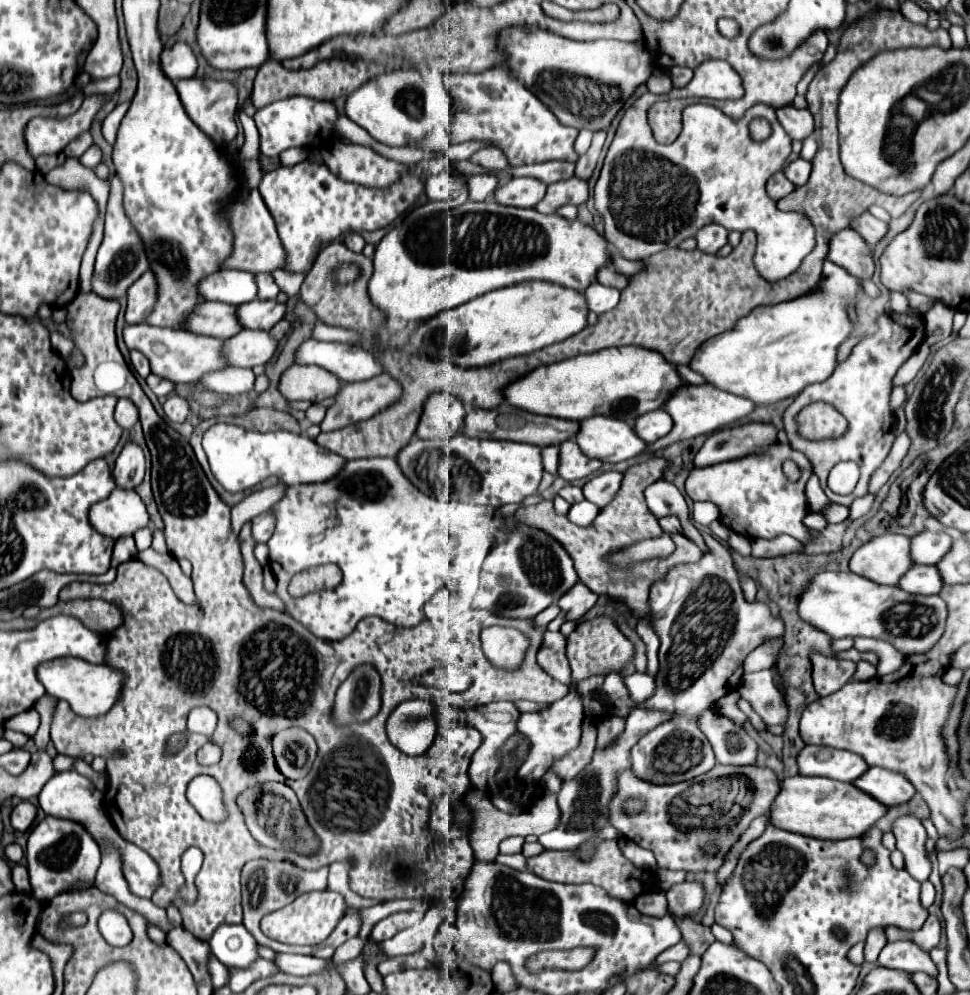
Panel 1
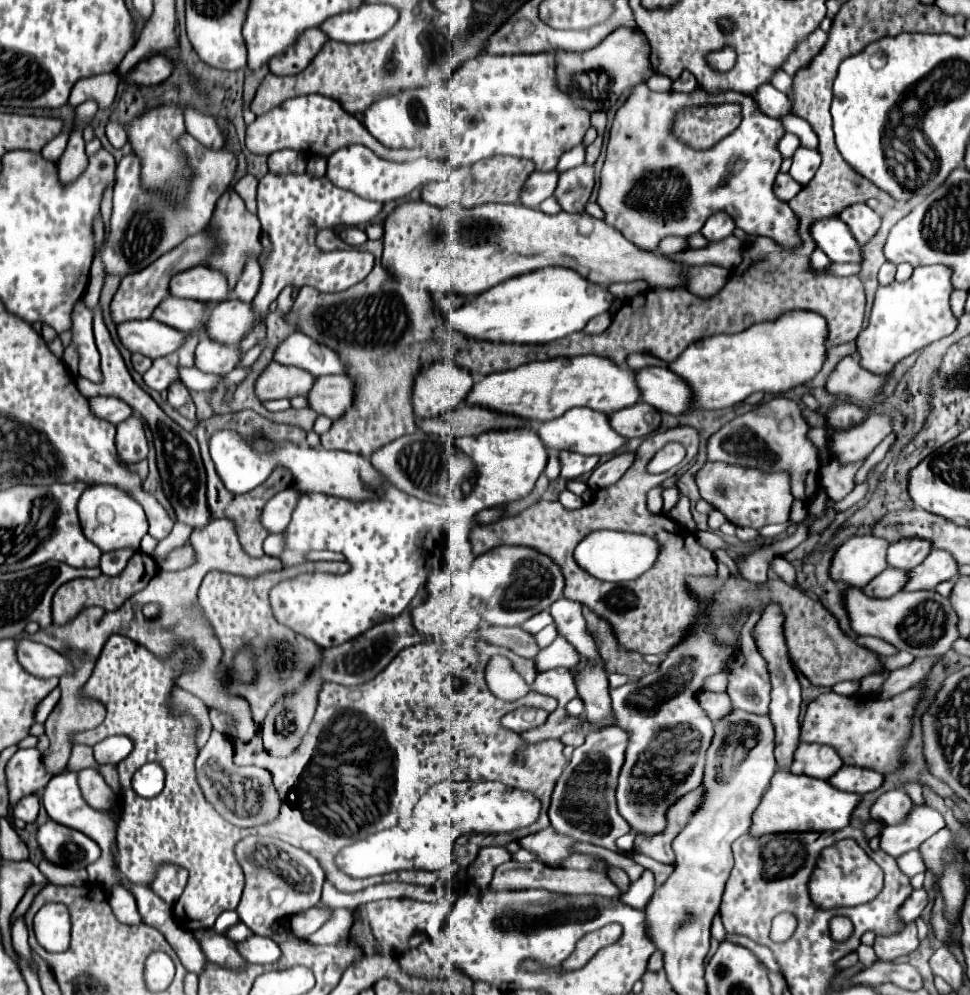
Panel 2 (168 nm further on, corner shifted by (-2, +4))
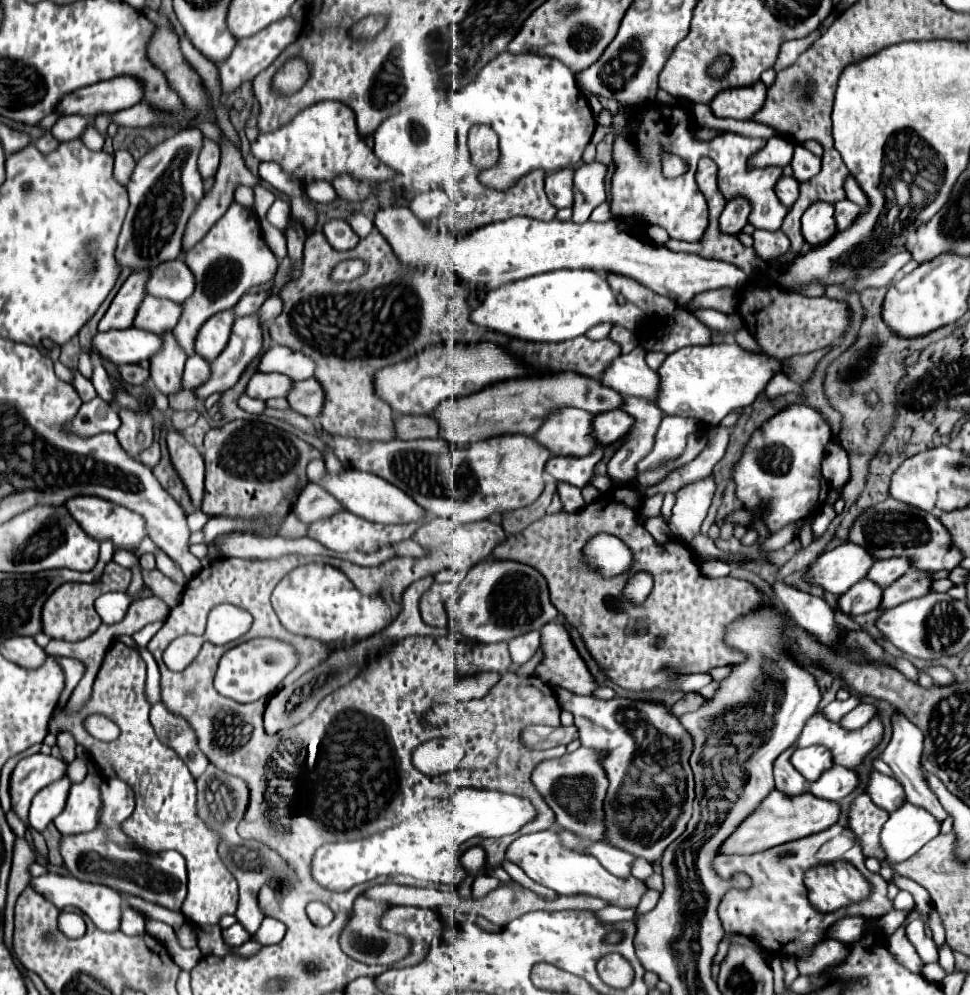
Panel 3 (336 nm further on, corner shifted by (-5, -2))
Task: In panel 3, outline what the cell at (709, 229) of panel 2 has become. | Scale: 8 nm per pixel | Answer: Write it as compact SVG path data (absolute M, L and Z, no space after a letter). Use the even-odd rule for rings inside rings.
M733 197L727 201L719 225L723 233L741 233L741 229L747 225L747 217L751 213L751 203L745 197Z

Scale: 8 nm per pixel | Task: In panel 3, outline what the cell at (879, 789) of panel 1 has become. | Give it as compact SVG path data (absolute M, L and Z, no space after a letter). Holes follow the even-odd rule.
M833 765L817 781L809 785L809 793L827 801L841 801L857 787L857 781L857 773L841 765Z

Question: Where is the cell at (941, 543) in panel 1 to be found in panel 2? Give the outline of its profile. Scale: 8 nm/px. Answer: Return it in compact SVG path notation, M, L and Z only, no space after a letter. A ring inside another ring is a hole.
M902 539L902 541L896 541L888 549L888 563L892 567L910 571L918 563L922 563L930 551L932 551L930 541L924 541L924 539Z

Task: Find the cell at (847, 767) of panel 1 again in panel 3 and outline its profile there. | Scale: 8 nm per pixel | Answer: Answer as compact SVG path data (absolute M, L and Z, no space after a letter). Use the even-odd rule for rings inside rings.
M813 745L807 749L795 749L789 761L809 783L817 781L817 777L821 777L821 773L833 765L831 753L827 749L823 751L821 745Z

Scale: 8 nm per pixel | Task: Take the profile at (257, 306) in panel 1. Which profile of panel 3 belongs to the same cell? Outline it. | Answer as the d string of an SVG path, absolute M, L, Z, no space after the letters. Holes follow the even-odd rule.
M221 311L209 317L209 321L205 321L205 325L197 333L195 353L199 353L207 361L213 361L215 357L219 357L219 353L225 349L229 341L233 319L235 319L233 311Z

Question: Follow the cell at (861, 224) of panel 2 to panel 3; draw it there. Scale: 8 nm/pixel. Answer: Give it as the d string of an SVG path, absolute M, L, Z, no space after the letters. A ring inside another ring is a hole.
M843 199L843 201L837 201L835 203L835 223L837 223L837 229L847 229L855 217L861 213L861 207L859 205L853 205L849 199Z

